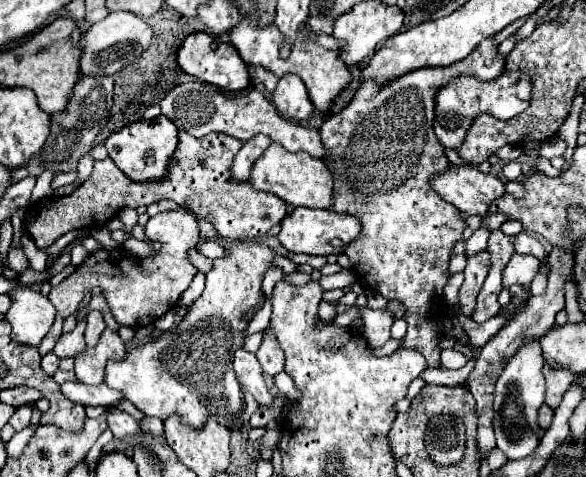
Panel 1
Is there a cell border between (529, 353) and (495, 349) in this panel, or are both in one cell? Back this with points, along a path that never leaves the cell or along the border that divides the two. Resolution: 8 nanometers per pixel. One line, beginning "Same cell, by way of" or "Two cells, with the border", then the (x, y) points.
Two cells, with the border (493, 404), (496, 382), (506, 367), (507, 359), (512, 358), (515, 351), (518, 351), (523, 343), (539, 339)

